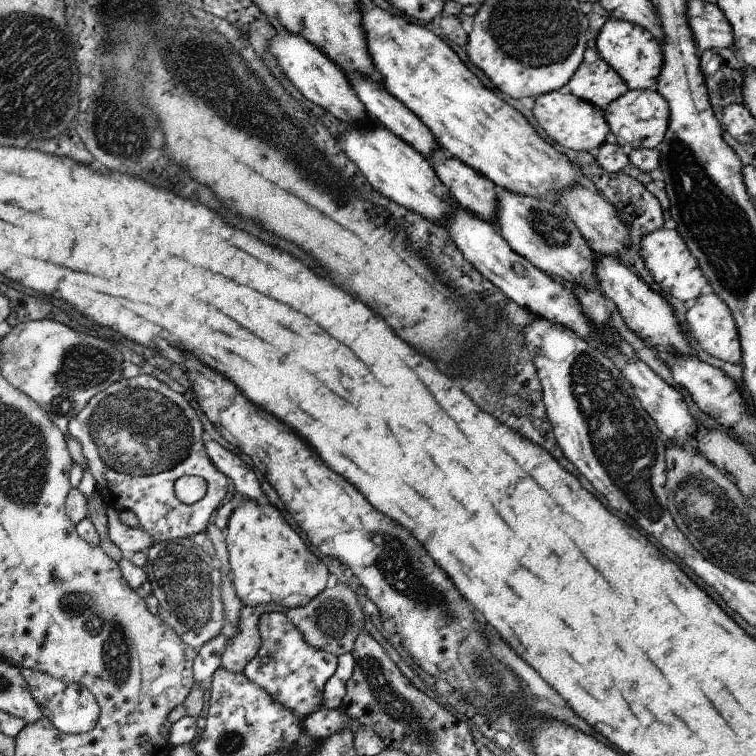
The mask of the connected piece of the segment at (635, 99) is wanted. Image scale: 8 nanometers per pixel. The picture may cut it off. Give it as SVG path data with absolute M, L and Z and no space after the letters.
M634 89L620 96L608 104L604 111L605 119L611 132L616 136L618 144L625 148L627 145L632 148L659 148L670 120L670 109L668 102L656 92L656 89Z

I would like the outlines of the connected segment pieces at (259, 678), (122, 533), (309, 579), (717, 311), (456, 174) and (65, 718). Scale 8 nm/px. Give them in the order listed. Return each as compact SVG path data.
M283 613L263 615L259 621L259 634L263 644L243 671L246 679L298 719L304 719L321 710L323 693L328 680L337 670L338 657L328 651L310 647Z
M108 507L108 536L110 540L122 551L124 556L133 556L135 553L152 550L155 541L153 536L145 529L130 528L119 520L118 511Z
M244 498L242 505L233 510L227 529L226 548L233 588L244 606L275 603L288 609L306 607L327 588L328 568L310 552L306 542L270 502L260 506Z
M714 292L708 296L700 296L689 305L686 324L688 333L704 352L724 362L741 363L742 352L735 321L727 305Z
M443 149L431 152L429 164L457 206L473 213L481 220L490 221L497 228L493 215L498 206L498 198L491 180L478 174L458 158L450 156Z
M25 667L20 668L19 672L32 697L40 706L45 720L48 720L58 732L81 734L91 732L96 727L99 720L99 705L95 697L84 686Z

